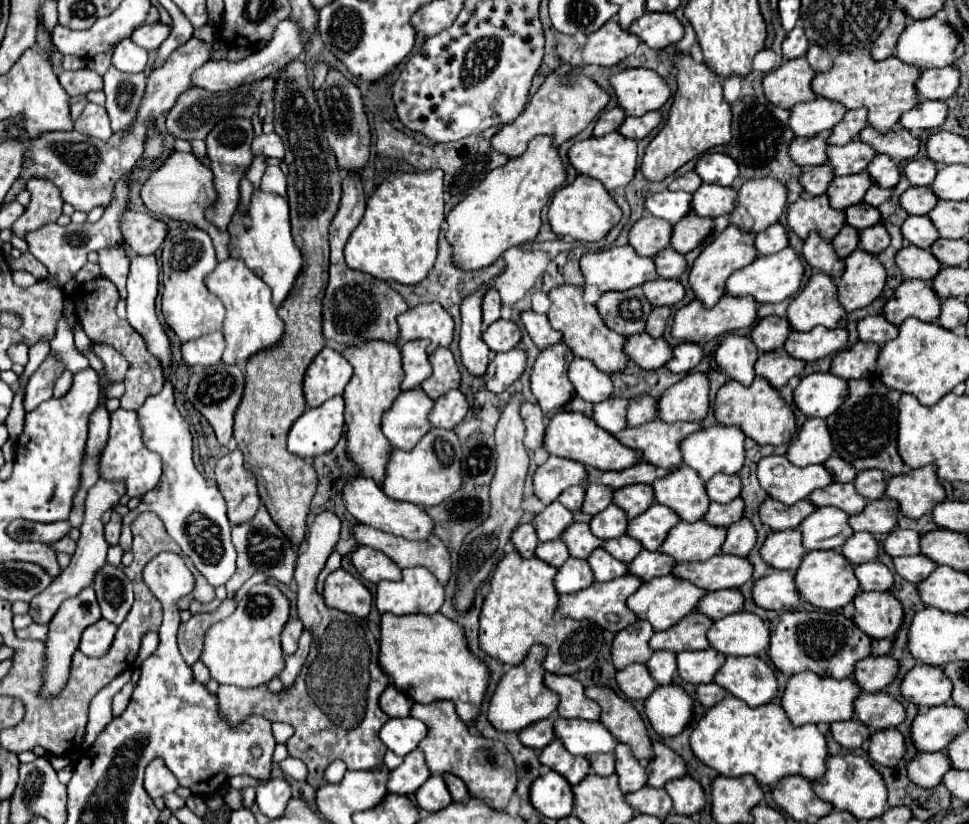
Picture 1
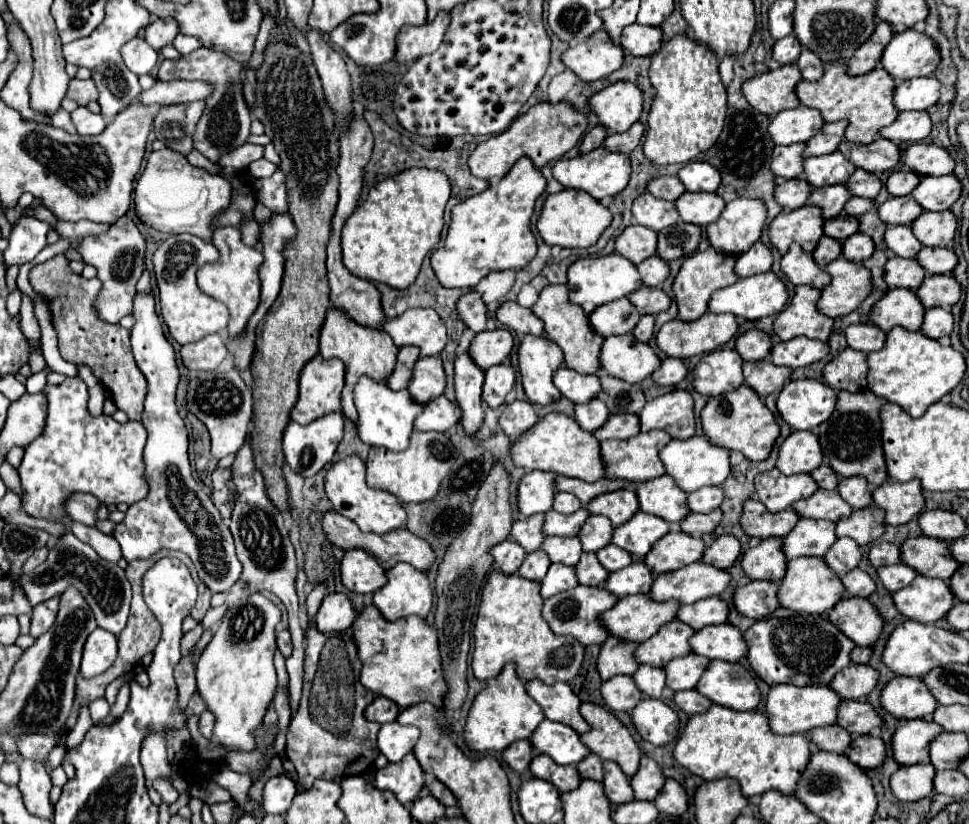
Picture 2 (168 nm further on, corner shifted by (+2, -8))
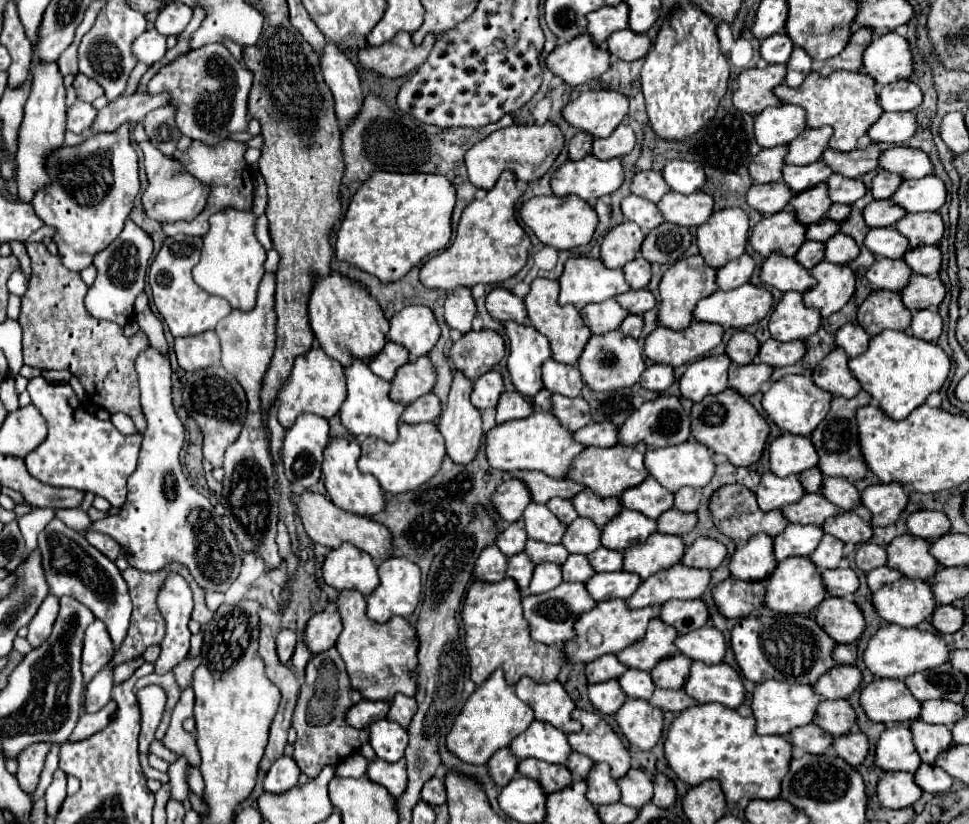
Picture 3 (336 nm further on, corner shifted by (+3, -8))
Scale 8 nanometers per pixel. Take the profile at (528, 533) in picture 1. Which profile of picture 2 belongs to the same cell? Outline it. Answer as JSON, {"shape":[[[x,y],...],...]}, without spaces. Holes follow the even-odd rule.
{"shape":[[[506,540],[506,542],[500,542],[496,548],[492,548],[492,556],[504,574],[514,574],[518,572],[526,552],[518,548],[514,540]]]}

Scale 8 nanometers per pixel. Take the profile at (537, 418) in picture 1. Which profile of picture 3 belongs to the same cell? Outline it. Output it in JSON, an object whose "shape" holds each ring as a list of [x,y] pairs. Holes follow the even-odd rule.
{"shape":[[[505,390],[499,398],[495,420],[501,424],[507,420],[515,420],[515,418],[527,418],[527,416],[531,416],[531,412],[533,412],[533,406],[525,396],[521,396],[519,392]]]}

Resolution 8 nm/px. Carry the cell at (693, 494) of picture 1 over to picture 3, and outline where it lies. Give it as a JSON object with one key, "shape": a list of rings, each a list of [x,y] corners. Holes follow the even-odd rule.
{"shape":[[[647,478],[639,486],[627,488],[619,496],[619,502],[623,508],[637,510],[637,512],[645,514],[647,518],[657,520],[665,510],[673,508],[673,494],[667,492],[665,488],[661,488],[661,484],[657,484],[657,480]]]}

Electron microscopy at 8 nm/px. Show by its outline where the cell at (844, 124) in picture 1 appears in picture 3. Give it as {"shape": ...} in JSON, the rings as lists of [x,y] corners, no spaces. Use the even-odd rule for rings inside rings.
{"shape":[[[821,126],[821,128],[813,128],[813,130],[809,128],[809,130],[801,132],[801,136],[797,136],[797,140],[791,140],[787,144],[789,152],[785,156],[785,164],[805,166],[805,164],[819,160],[823,150],[827,148],[831,134],[833,134],[833,130],[829,126]]]}

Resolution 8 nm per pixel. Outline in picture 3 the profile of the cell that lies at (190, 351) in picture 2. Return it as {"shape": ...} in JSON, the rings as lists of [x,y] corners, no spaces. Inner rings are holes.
{"shape":[[[209,330],[197,336],[175,338],[175,354],[179,366],[187,372],[219,364],[221,360],[219,336],[215,334],[215,330]]]}

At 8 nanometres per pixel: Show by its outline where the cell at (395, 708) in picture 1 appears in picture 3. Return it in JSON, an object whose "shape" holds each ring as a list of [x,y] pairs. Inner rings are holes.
{"shape":[[[361,700],[349,712],[345,712],[345,720],[353,728],[369,728],[373,722],[383,720],[387,716],[389,704],[387,702],[371,702],[371,700]]]}

